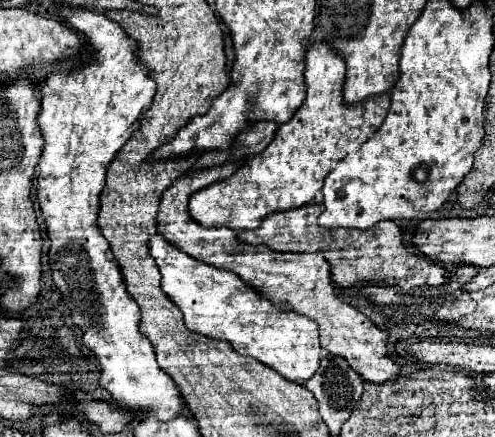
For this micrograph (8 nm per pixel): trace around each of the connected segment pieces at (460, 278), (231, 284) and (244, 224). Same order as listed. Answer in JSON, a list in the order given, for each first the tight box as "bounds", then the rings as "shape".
[{"bounds":[453,265,479,285],"shape":[[[461,265],[461,267],[457,267],[455,269],[455,273],[453,273],[453,279],[459,283],[459,285],[465,285],[475,273],[477,273],[479,269],[475,269],[473,265]]]},{"bounds":[149,233,319,383],"shape":[[[159,233],[149,241],[149,253],[161,271],[161,289],[181,309],[185,325],[211,339],[229,341],[237,353],[249,355],[293,383],[305,383],[319,367],[317,325],[289,309],[277,309],[269,299],[245,285],[235,273],[201,263],[169,245]]]},{"bounds":[191,41,389,231],"shape":[[[325,41],[313,43],[305,57],[307,97],[291,121],[283,123],[265,151],[251,157],[233,177],[213,183],[191,195],[191,217],[205,227],[228,227],[233,231],[257,229],[263,217],[311,203],[321,191],[329,171],[349,153],[355,153],[375,135],[389,111],[389,95],[375,95],[357,103],[345,103],[345,61]]]}]

